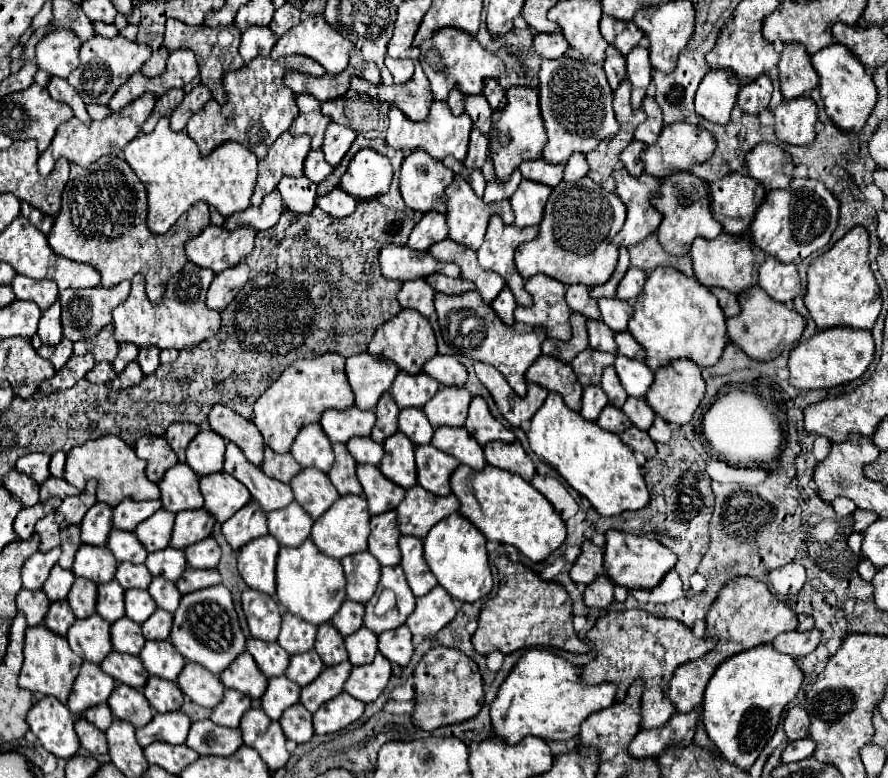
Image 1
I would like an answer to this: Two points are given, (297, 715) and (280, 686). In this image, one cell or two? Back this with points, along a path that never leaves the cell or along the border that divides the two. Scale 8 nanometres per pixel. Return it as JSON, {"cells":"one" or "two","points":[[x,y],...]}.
{"cells":"two","points":[[278,721],[281,718],[281,715],[289,707],[292,707],[293,705],[295,705],[295,703],[299,702]]}

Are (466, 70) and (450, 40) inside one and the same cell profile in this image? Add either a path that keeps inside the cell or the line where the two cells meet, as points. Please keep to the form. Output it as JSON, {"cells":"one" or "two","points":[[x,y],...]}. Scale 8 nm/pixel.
{"cells":"one","points":[[456,53]]}

